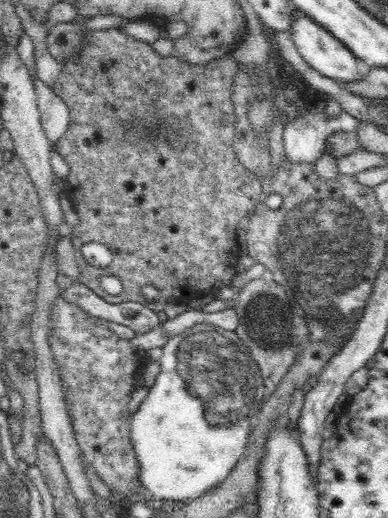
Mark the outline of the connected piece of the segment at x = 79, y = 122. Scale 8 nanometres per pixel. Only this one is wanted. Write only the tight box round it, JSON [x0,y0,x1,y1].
[52,27,262,313]

